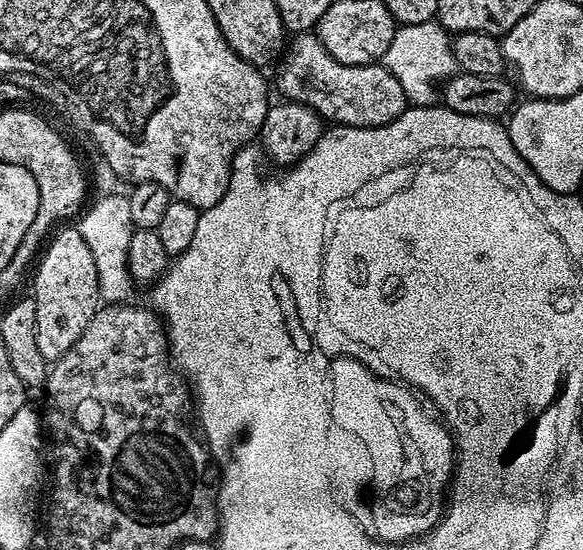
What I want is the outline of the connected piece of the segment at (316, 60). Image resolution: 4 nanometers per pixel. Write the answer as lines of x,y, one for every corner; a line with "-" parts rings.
298,31
288,41
276,70
273,86
284,101
311,107
324,121
331,124
382,127
383,124
398,121
408,111
406,92
399,80
382,63
341,64
327,52
312,31

